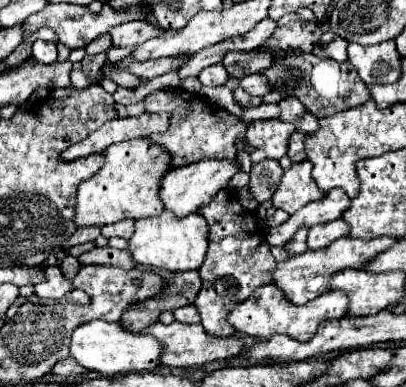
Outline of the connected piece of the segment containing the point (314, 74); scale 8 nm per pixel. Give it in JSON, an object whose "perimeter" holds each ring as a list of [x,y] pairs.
{"perimeter":[[[292,49],[284,53],[272,53],[272,59],[274,59],[272,67],[264,69],[264,73],[260,75],[266,77],[266,81],[272,85],[274,91],[284,93],[286,97],[300,99],[300,103],[308,109],[308,113],[312,113],[318,119],[362,105],[370,99],[368,87],[360,81],[356,69],[352,69],[348,61],[340,65],[332,59],[324,59],[324,57],[316,57],[314,53],[300,53]]]}

